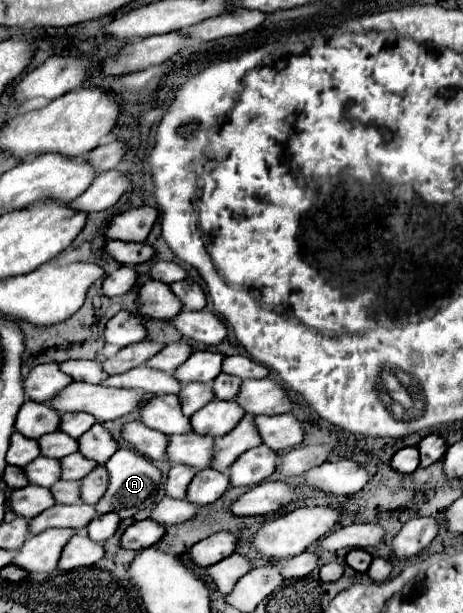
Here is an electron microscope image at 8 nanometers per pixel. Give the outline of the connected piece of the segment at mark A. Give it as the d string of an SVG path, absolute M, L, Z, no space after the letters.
M118 449L108 461L106 461L106 469L110 473L110 485L106 495L96 503L96 511L98 515L104 513L118 513L122 519L134 517L138 511L142 511L144 507L152 505L158 497L158 491L162 487L162 473L158 467L152 465L152 461L144 459L144 455L140 455L138 451L130 449Z

